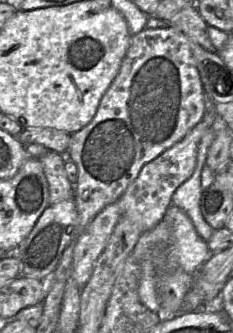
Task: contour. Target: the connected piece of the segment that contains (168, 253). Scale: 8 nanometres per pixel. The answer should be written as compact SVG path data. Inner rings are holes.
M171 204L161 222L153 229L142 233L132 252L141 267L138 287L141 303L151 312L157 313L160 308L157 292L160 274L175 265L187 274L193 274L208 260L210 254L207 242L199 236L190 218L180 208Z

